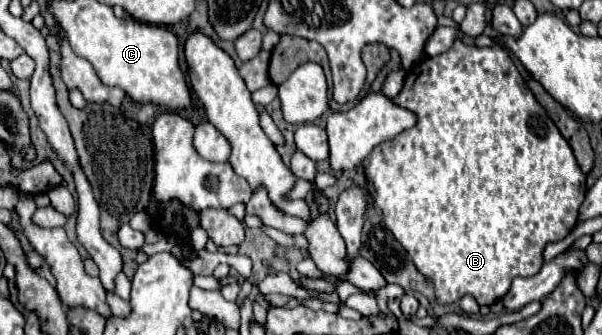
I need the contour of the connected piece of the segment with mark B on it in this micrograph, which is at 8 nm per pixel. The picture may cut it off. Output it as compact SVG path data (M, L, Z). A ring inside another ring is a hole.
M456 39L446 53L440 53L436 57L426 57L412 71L406 73L404 89L400 91L398 97L394 97L394 103L412 111L416 115L416 125L402 131L392 141L380 143L368 155L370 163L366 177L374 185L374 205L382 211L386 227L402 243L402 247L414 261L416 269L434 283L436 299L440 305L456 303L464 295L472 295L480 305L492 305L496 299L506 295L514 277L532 277L540 271L540 267L544 265L542 249L546 243L560 241L574 229L578 207L582 205L586 195L586 175L580 171L568 141L560 135L558 127L552 123L544 107L536 101L534 93L526 85L522 73L518 71L510 55L498 45L476 47L476 45L466 45L462 39Z

